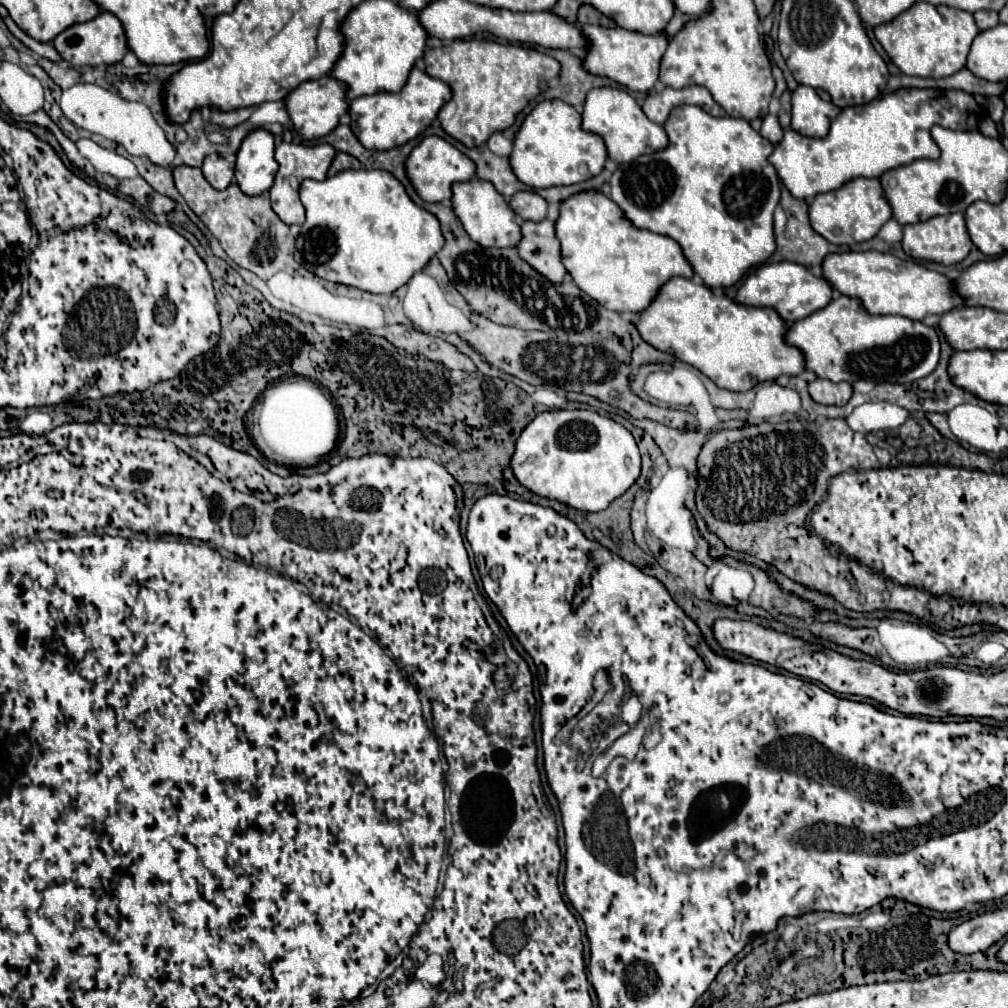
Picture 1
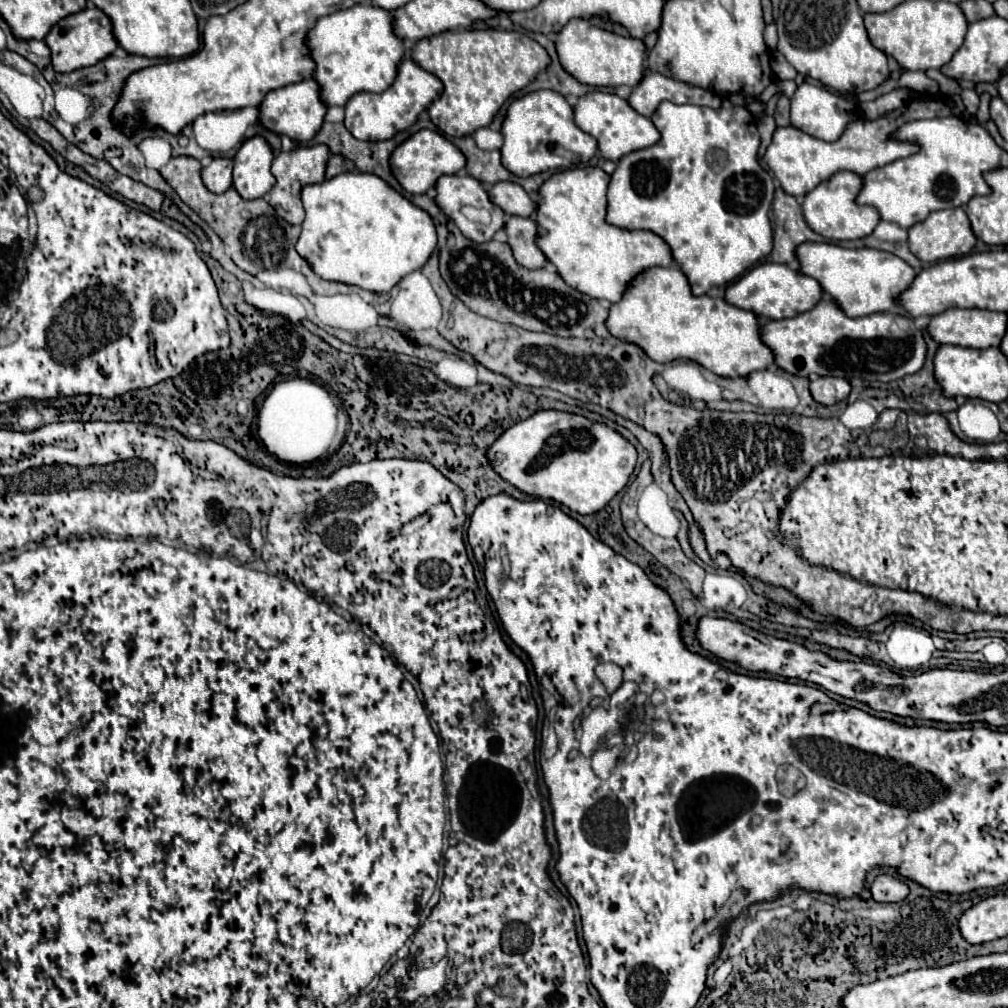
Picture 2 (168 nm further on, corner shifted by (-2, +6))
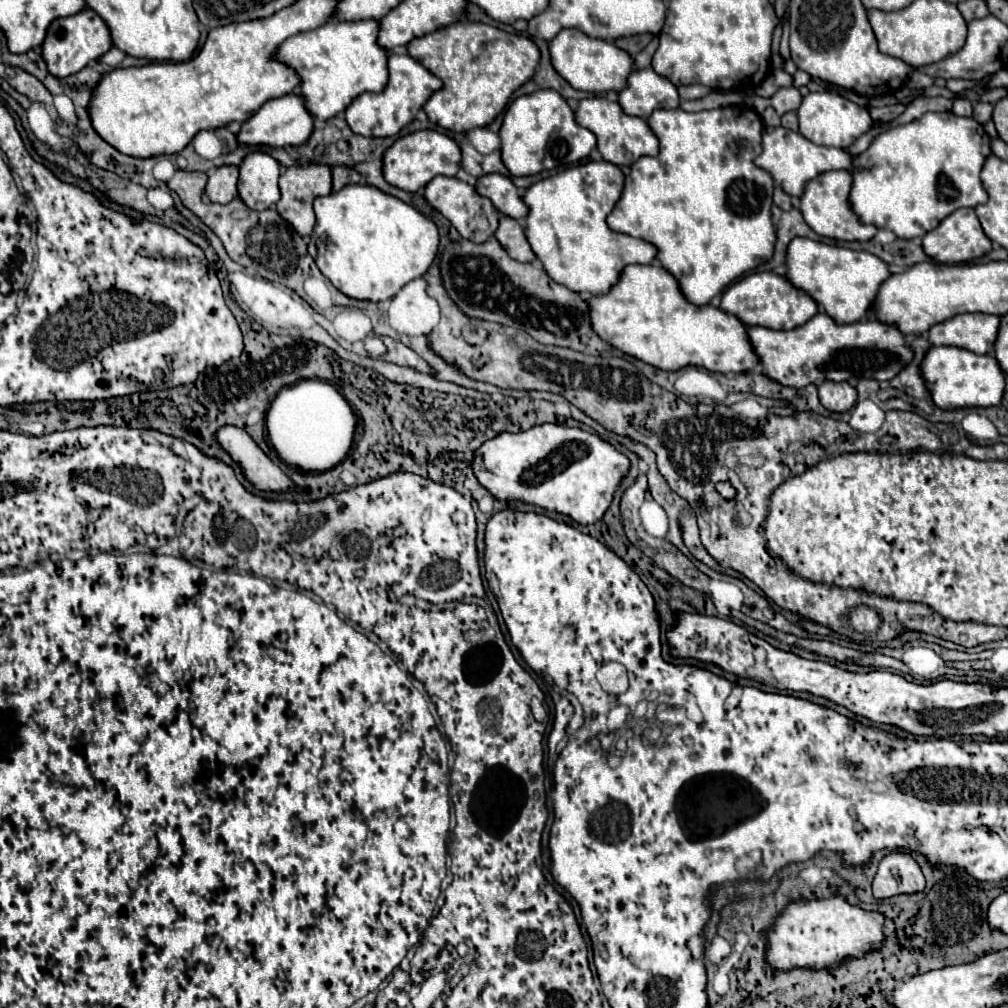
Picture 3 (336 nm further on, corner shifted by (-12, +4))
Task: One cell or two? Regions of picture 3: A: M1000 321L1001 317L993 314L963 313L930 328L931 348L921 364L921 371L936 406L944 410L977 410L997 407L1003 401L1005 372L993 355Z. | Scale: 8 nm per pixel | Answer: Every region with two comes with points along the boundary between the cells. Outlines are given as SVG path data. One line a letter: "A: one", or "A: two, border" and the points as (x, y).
A: two, border (931, 345), (955, 345), (979, 354), (992, 353)

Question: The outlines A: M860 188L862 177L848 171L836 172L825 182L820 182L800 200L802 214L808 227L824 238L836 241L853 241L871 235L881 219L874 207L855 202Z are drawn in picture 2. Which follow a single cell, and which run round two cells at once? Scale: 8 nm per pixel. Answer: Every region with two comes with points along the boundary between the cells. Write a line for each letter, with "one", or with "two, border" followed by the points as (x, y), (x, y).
A: one

